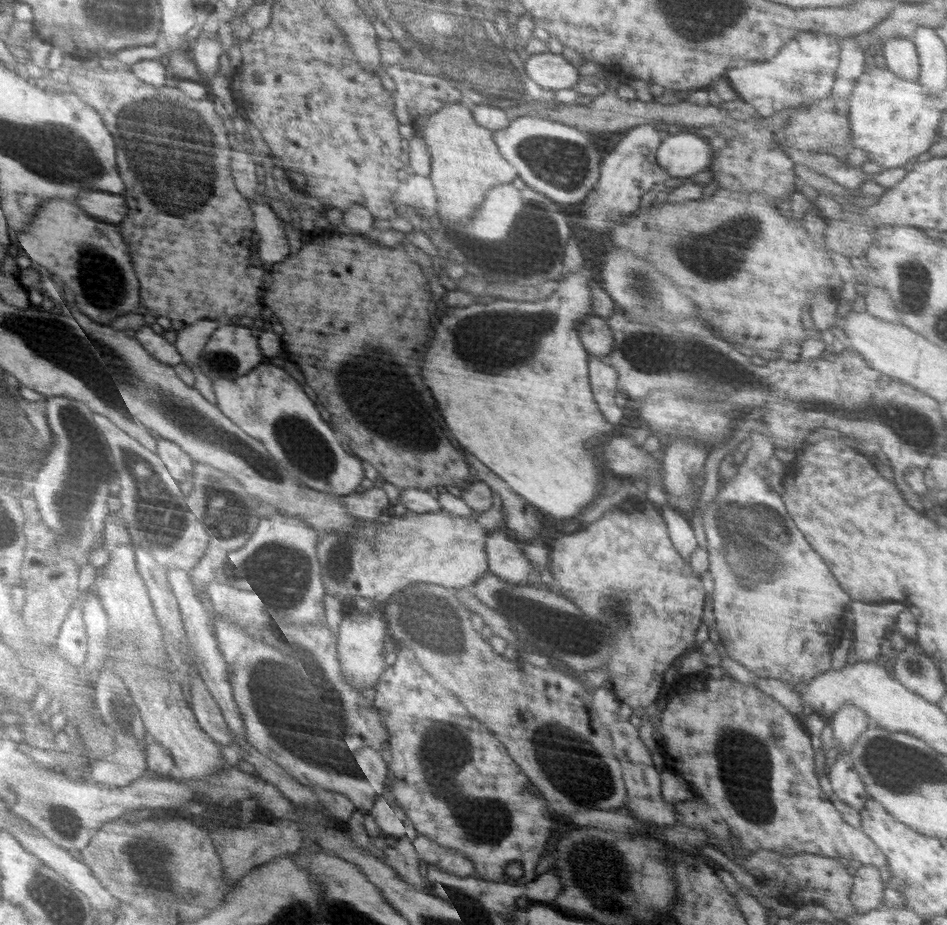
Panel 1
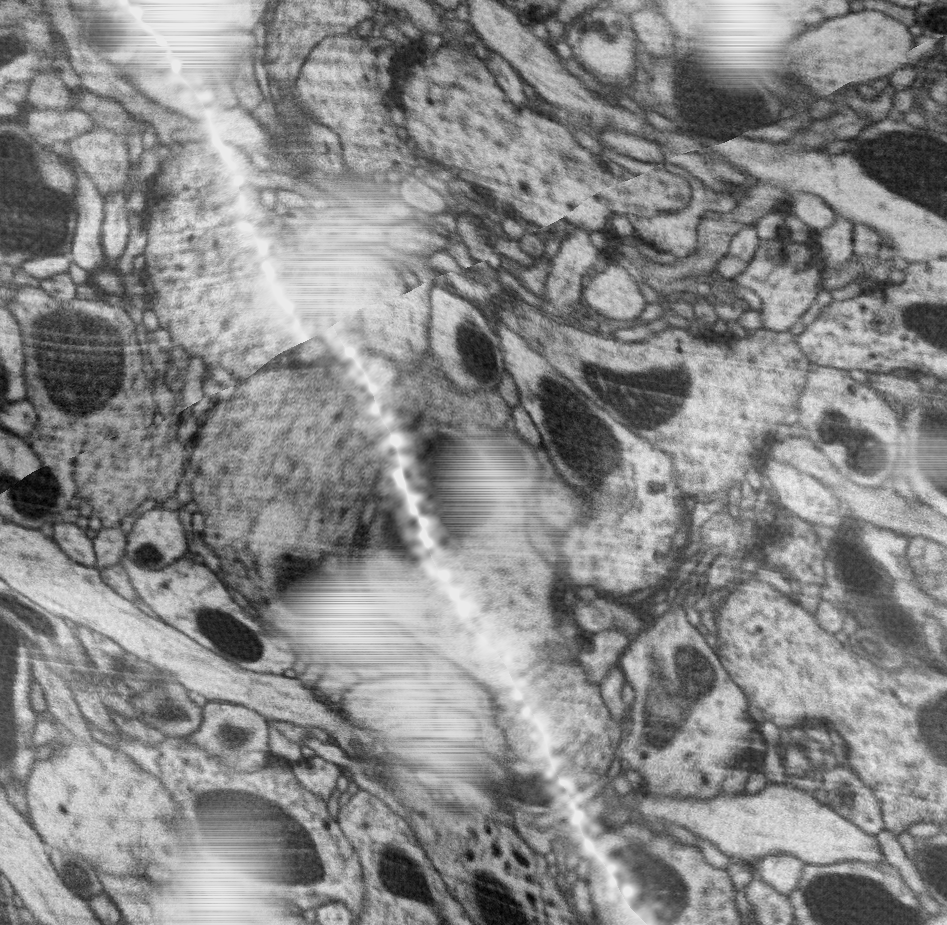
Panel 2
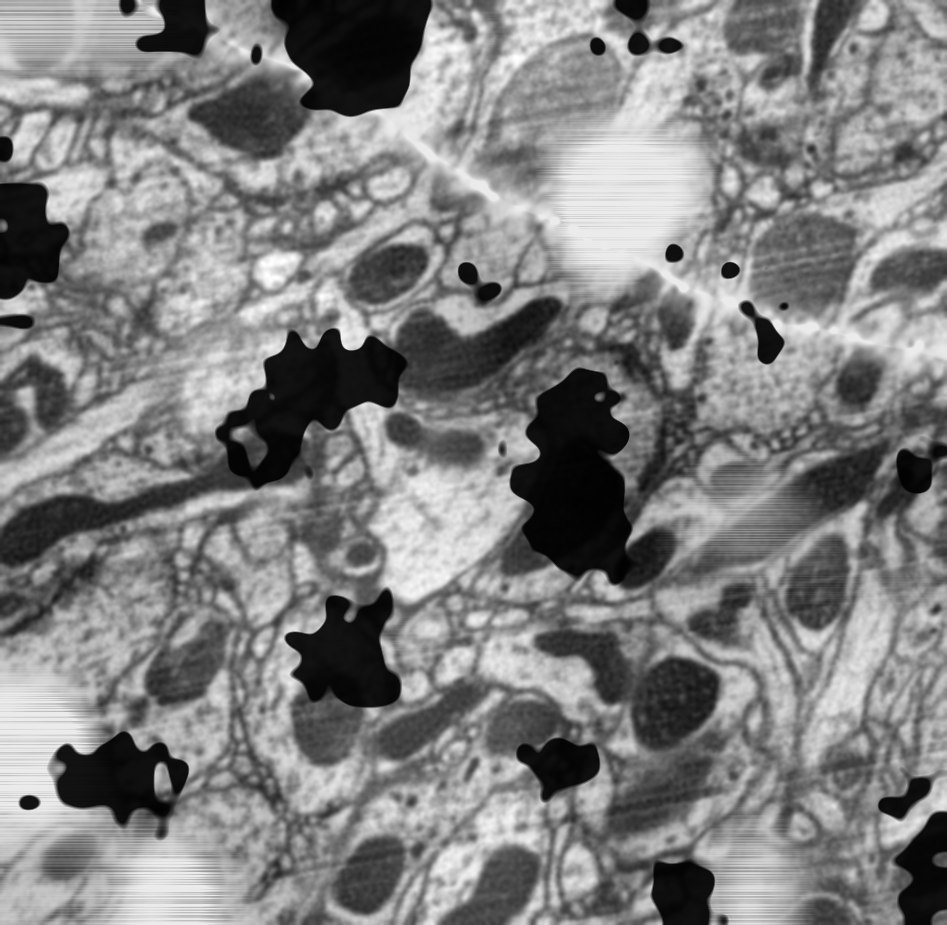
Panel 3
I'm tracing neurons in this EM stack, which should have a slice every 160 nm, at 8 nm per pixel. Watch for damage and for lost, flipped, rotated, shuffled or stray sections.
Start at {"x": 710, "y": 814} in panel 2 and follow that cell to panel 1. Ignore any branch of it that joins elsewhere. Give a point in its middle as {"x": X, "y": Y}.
{"x": 889, "y": 705}

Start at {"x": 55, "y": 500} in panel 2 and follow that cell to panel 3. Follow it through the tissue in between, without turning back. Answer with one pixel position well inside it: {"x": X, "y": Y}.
{"x": 871, "y": 368}

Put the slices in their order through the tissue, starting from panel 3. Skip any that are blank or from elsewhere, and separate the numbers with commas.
3, 1, 2

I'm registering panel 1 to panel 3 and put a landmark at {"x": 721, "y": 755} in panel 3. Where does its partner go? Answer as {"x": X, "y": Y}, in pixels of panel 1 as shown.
{"x": 249, "y": 683}

